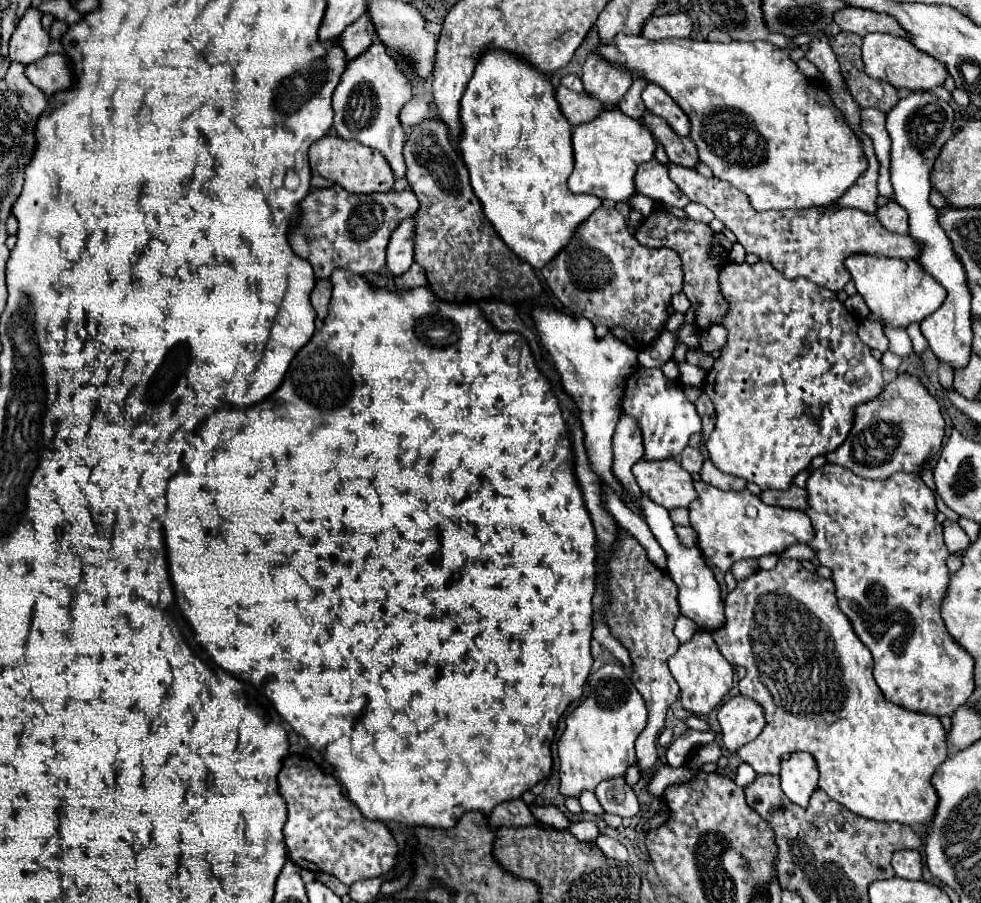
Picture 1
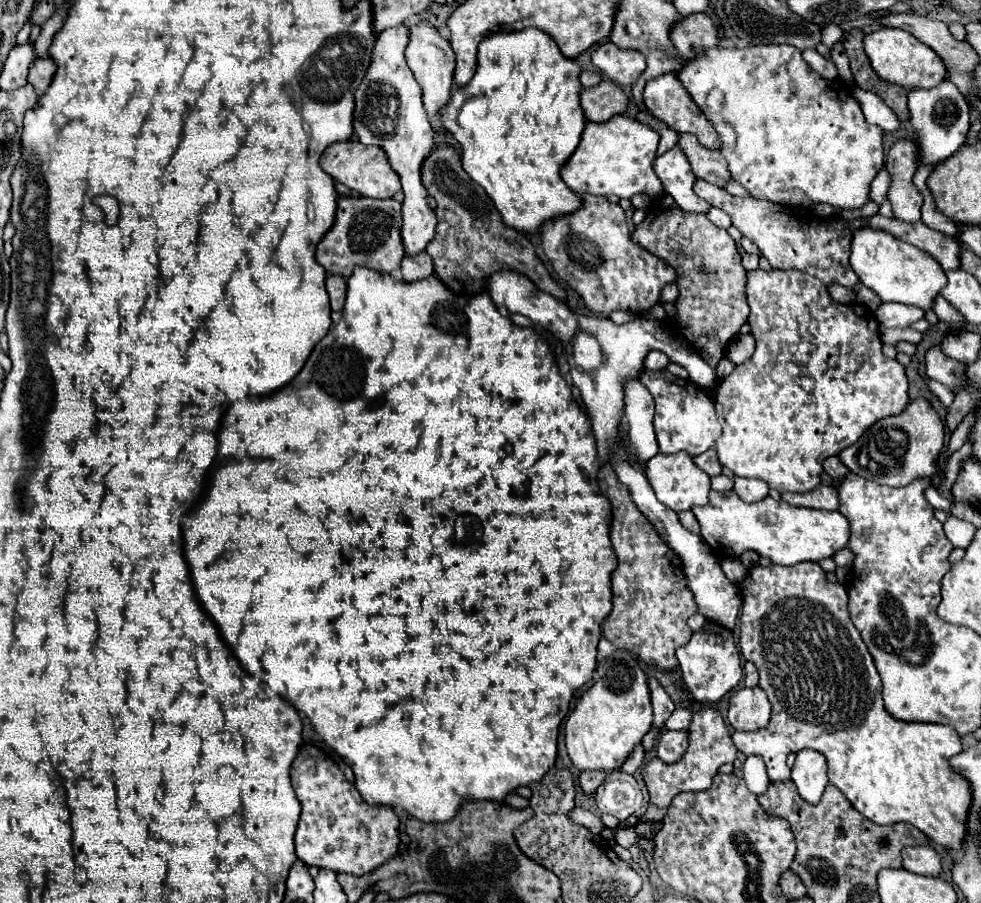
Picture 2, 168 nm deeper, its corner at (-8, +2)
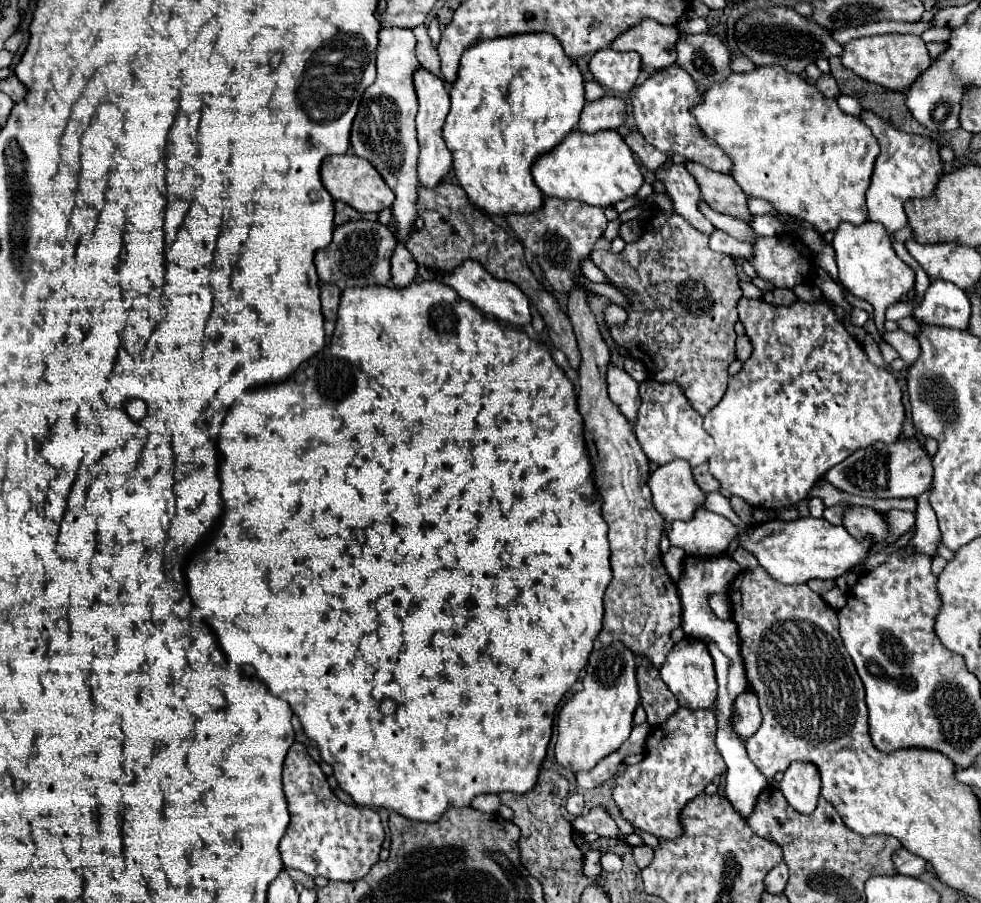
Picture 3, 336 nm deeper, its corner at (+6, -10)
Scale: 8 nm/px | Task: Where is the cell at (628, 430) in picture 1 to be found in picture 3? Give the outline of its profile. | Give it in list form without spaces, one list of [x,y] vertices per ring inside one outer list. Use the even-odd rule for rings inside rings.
[[[610,363],[608,367],[608,395],[618,405],[620,413],[628,419],[630,427],[634,429],[638,421],[638,409],[640,409],[640,395],[638,395],[638,383],[622,369]]]

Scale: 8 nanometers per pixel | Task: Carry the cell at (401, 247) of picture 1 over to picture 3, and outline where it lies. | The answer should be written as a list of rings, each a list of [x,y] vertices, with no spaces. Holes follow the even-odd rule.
[[[386,27],[380,29],[380,41],[376,47],[376,65],[378,65],[378,77],[376,81],[364,91],[356,119],[352,123],[350,133],[350,147],[354,155],[368,159],[376,171],[380,171],[386,185],[396,195],[396,201],[392,205],[392,219],[394,219],[394,233],[398,243],[406,243],[414,221],[418,217],[416,211],[416,189],[418,189],[418,141],[416,141],[416,93],[412,83],[414,69],[420,67],[414,47],[416,39],[410,29],[398,29],[398,27]],[[392,171],[392,173],[384,173]]]

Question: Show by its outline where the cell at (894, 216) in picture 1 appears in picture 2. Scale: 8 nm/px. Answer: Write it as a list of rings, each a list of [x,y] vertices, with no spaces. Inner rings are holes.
[[[898,139],[890,147],[884,165],[890,173],[888,201],[892,205],[896,219],[910,223],[920,221],[924,198],[912,183],[916,173],[916,141]]]

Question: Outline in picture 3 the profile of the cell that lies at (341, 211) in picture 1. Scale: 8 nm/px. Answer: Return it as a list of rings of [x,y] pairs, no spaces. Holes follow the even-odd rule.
[[[346,221],[334,229],[330,245],[316,253],[314,265],[322,283],[334,283],[340,289],[366,287],[366,285],[388,285],[390,283],[390,257],[396,249],[396,237],[390,227],[378,221]]]

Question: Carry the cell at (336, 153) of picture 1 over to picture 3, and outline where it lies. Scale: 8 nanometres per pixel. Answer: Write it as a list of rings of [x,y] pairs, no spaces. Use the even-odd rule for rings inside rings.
[[[330,155],[330,157],[326,157],[320,165],[320,177],[322,177],[322,185],[336,201],[344,201],[346,205],[354,207],[360,213],[372,213],[372,211],[378,213],[384,207],[390,207],[394,201],[394,193],[382,181],[380,173],[372,167],[372,163],[366,159],[360,159],[356,155]]]

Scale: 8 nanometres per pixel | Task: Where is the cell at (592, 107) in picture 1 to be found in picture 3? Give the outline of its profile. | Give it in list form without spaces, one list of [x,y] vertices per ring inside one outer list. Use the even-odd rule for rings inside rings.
[[[604,95],[584,105],[578,129],[582,133],[598,133],[602,129],[618,129],[626,121],[626,105],[618,97]]]

